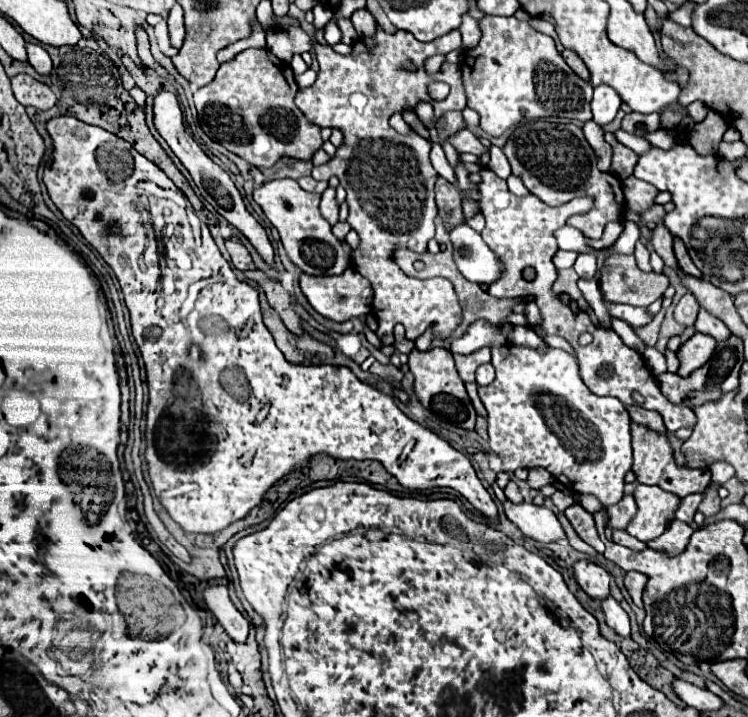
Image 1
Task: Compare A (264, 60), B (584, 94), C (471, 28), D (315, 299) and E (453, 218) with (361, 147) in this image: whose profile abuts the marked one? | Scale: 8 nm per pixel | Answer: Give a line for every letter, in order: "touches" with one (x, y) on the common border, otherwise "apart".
A: touches (302, 112)
B: touches (463, 85)
C: touches (462, 37)
D: touches (370, 284)
E: touches (434, 198)

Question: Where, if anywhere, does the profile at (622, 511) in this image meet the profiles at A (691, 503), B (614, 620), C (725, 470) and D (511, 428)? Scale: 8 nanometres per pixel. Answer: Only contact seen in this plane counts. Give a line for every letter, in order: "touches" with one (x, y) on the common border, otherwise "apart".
A: apart
B: apart
C: apart
D: touches (614, 503)

